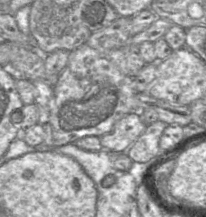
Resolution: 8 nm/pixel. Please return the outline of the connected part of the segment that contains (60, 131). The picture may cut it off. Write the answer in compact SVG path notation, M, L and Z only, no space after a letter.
M158 18L145 30L130 37L128 44L122 48L98 51L85 43L71 51L68 63L53 87L54 100L49 120L43 125L43 145L61 147L87 136L101 137L109 133L122 117L138 112L133 77L126 76L120 71L120 61L128 52L137 51L141 43L155 42L163 38L172 25L171 21Z

